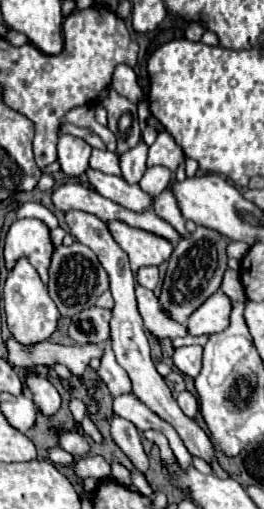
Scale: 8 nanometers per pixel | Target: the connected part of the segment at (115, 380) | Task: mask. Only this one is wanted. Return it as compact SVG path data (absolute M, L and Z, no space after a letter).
M108 338L106 341L105 356L101 358L101 368L97 370L97 374L99 374L101 380L107 384L109 392L111 392L113 396L119 396L119 394L125 394L127 390L131 390L131 378L129 378L127 372L117 364L111 346L111 338Z

